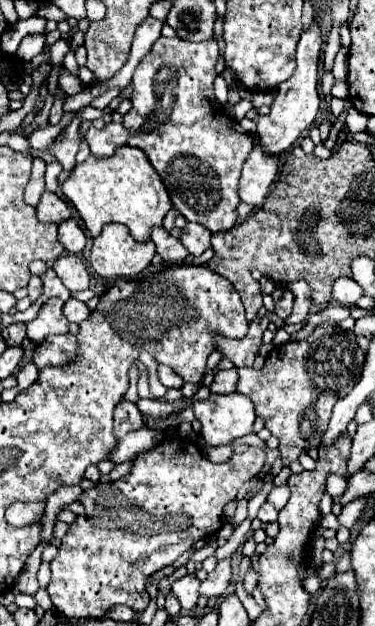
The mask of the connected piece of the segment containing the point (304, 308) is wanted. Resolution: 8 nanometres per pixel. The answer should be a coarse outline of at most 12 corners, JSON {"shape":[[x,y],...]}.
{"shape":[[307,281],[289,283],[295,297],[287,323],[299,323],[311,309],[311,287]]}

